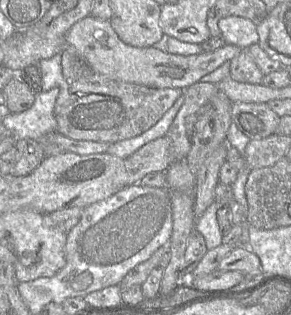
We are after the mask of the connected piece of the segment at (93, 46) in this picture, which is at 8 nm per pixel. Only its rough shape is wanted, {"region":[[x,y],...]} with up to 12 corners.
{"region":[[87,16],[65,46],[96,73],[151,88],[186,89],[241,50],[177,55],[120,40]]}

